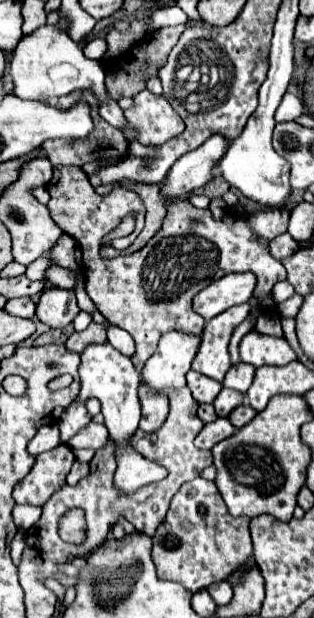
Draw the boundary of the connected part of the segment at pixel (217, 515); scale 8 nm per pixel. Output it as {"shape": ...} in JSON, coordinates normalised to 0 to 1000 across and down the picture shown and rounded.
{"shape":[[[643,772],[573,788],[541,814],[522,846],[484,869],[484,908],[503,937],[567,940],[611,960],[732,934],[745,917],[764,917],[803,901],[803,875],[783,837],[739,837],[720,814],[682,785]]]}

